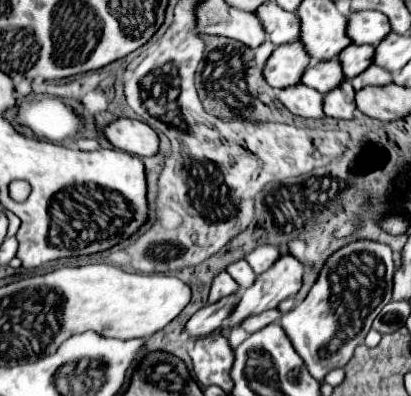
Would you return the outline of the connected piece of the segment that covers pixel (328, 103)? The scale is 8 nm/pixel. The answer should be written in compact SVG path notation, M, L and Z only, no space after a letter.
M346 82L340 88L336 88L330 94L326 94L326 98L324 98L324 112L326 112L326 116L352 120L354 112L358 110L358 108L354 108L354 92L356 90L352 88L352 84Z

